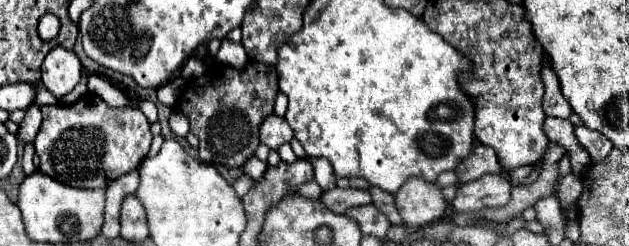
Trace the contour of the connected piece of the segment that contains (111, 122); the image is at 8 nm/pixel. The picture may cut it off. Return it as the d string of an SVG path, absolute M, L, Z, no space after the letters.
M88 92L68 106L40 106L42 126L34 148L40 156L38 172L78 188L104 188L108 182L140 166L150 150L150 124L138 108L112 108Z

